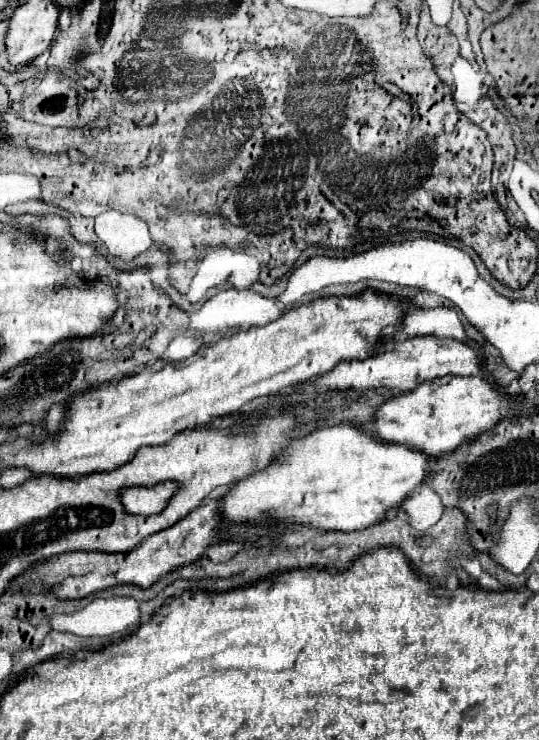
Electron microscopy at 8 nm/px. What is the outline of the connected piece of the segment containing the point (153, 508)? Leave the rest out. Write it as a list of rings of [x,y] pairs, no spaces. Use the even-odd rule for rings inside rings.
[[[171,480],[151,488],[123,488],[121,504],[129,514],[151,516],[151,514],[163,512],[163,508],[169,504],[169,500],[177,490],[179,490],[177,482],[171,482]]]

